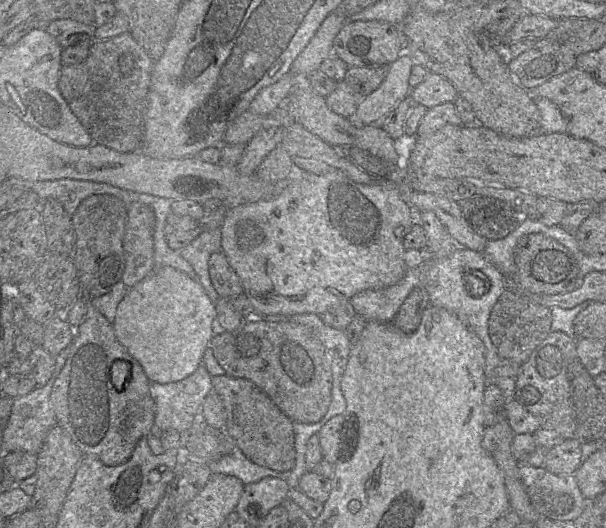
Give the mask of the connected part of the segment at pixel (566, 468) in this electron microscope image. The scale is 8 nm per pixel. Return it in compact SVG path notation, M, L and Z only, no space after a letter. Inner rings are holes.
M566 439L546 453L543 468L555 475L573 475L581 464L581 443Z

